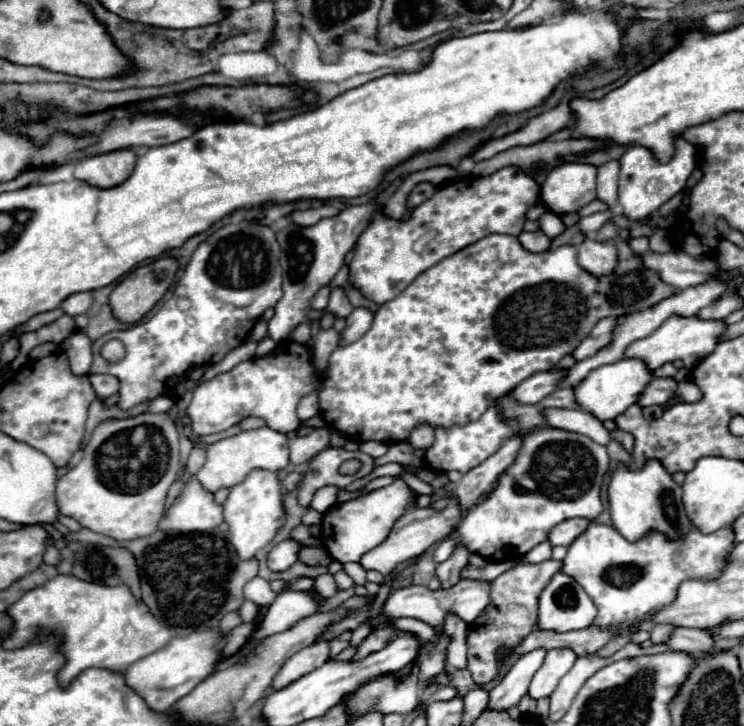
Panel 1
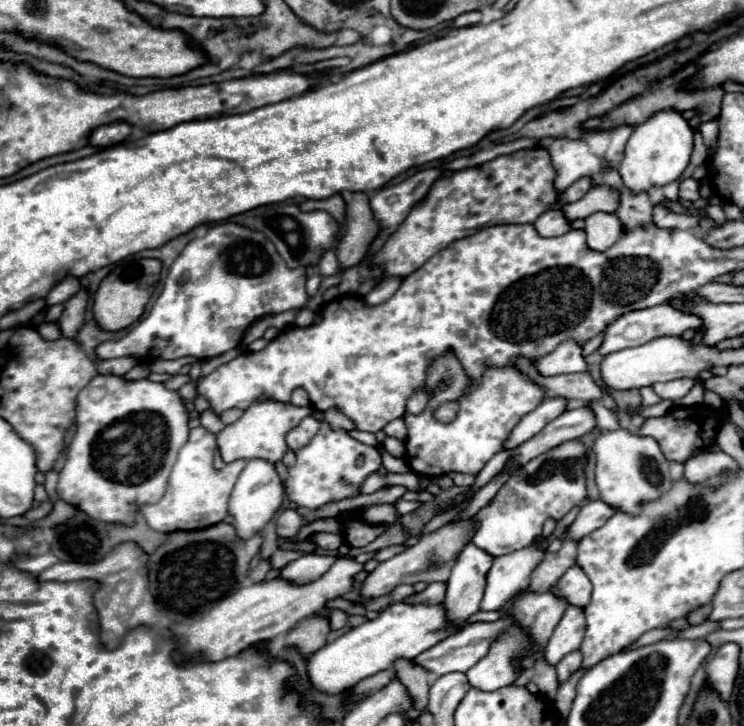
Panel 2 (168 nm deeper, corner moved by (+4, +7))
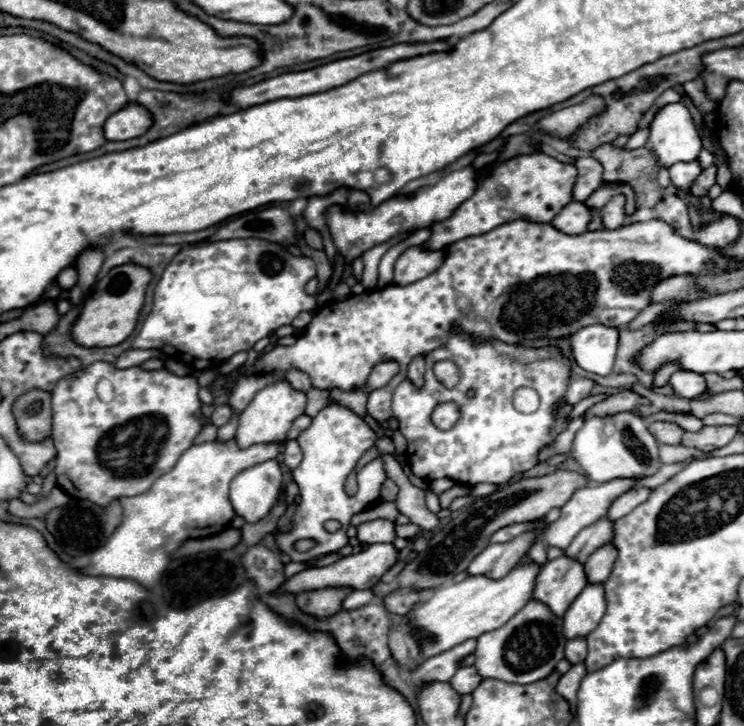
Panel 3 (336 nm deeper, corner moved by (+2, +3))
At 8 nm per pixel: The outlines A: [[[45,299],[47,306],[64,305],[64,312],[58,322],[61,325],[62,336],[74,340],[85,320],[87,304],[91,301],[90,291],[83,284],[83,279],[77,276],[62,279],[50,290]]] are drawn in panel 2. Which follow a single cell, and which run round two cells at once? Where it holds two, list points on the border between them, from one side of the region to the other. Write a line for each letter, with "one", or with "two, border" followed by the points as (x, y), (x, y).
A: two, border (83, 284), (73, 294), (63, 304)

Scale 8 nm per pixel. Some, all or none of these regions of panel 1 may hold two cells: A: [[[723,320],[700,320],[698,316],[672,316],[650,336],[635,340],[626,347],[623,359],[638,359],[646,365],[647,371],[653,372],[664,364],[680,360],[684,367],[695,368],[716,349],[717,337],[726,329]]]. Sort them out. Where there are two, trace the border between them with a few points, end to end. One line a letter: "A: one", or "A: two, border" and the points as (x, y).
A: one

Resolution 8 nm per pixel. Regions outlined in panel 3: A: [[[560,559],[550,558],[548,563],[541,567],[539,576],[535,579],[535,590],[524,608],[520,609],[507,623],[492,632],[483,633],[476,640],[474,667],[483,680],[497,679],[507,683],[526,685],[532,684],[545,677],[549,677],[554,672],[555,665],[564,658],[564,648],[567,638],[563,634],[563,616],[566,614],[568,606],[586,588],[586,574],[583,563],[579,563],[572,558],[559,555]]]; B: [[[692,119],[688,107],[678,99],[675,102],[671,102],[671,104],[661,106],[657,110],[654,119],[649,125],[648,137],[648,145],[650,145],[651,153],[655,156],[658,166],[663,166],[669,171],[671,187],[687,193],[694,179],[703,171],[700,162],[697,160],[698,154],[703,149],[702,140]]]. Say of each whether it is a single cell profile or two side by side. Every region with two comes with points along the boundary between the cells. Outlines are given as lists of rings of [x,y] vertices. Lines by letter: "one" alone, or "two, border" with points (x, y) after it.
A: two, border (532, 599), (541, 601), (556, 616), (562, 617)
B: two, border (696, 160), (676, 161), (667, 170)

